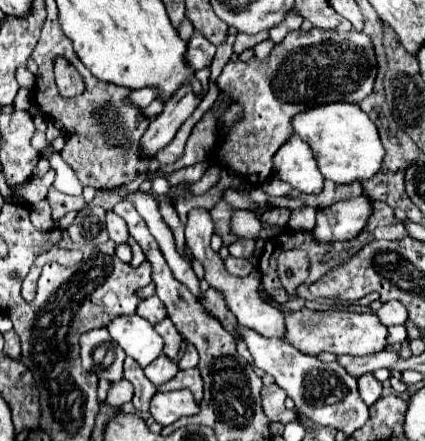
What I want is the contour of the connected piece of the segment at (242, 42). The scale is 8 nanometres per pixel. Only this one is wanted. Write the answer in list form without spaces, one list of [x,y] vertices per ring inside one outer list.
[[[261,32],[261,34],[255,34],[255,36],[247,36],[247,34],[237,34],[237,40],[235,40],[235,52],[237,54],[241,54],[243,50],[247,50],[247,48],[253,48],[255,44],[259,44],[261,40],[265,40],[265,38],[269,38],[269,32]]]

